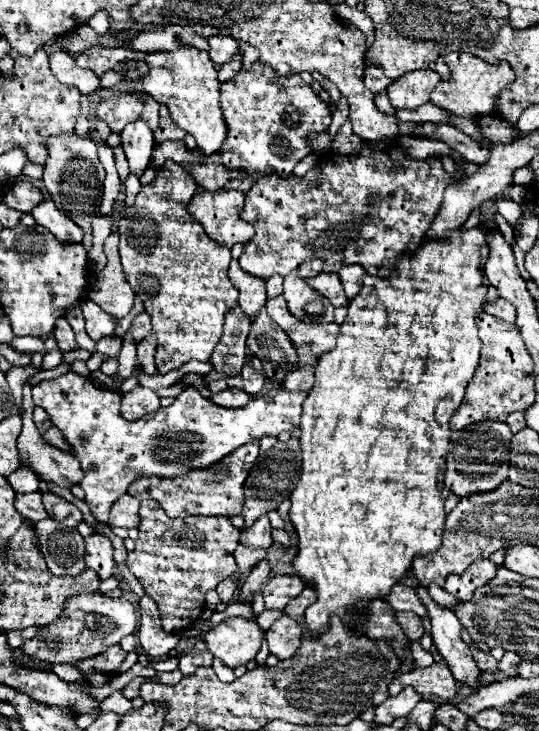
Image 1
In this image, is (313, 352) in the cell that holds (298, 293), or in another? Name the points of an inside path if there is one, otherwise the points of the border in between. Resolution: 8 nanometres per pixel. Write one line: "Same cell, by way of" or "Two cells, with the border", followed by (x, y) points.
Two cells, with the border (282, 295), (287, 301), (289, 312), (295, 318), (303, 322), (320, 325), (327, 325), (334, 321)

